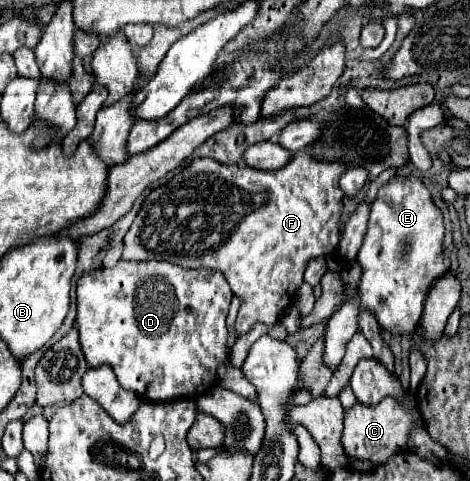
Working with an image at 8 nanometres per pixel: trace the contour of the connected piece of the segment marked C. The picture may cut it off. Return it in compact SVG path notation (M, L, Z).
M406 389L404 399L386 397L376 407L356 403L344 413L344 433L342 433L342 445L346 455L372 461L372 463L384 463L398 451L408 449L408 439L414 427L422 427L424 421L420 419L420 413L416 409L416 399L410 389Z

